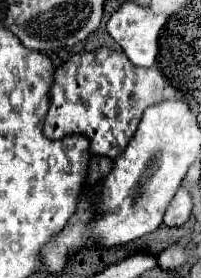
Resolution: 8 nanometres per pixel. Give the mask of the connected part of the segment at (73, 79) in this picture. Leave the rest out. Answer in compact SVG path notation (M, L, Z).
M99 48L95 52L75 54L55 74L55 84L51 88L51 106L45 120L45 136L57 140L67 134L85 134L91 138L91 152L95 156L117 158L127 148L129 140L133 138L145 108L159 104L165 98L163 96L165 84L167 84L167 78L157 66L151 66L151 68L133 66L123 52Z

